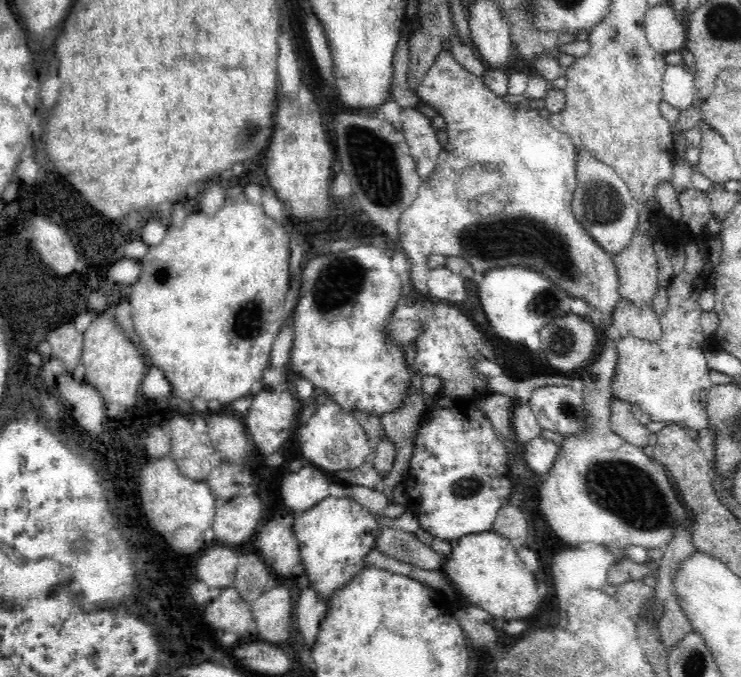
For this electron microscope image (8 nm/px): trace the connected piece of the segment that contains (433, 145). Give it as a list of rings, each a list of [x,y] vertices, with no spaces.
[[[402,108],[402,122],[404,122],[404,138],[410,144],[412,158],[416,162],[416,172],[420,182],[426,184],[430,174],[436,170],[438,158],[444,152],[442,144],[438,142],[438,132],[434,122],[420,114],[418,108]]]

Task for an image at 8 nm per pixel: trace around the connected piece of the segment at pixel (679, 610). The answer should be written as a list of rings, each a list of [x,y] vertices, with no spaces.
[[[670,598],[668,602],[664,602],[664,616],[658,620],[658,632],[660,632],[660,640],[666,646],[666,650],[670,652],[672,646],[676,646],[686,634],[692,634],[692,626],[684,614],[684,606],[680,606],[678,598]]]

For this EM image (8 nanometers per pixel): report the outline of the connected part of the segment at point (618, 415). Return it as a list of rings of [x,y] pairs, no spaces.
[[[622,398],[612,400],[612,432],[618,434],[624,442],[636,446],[636,448],[646,448],[648,446],[648,436],[652,434],[640,420],[634,418],[632,414],[632,404]]]

